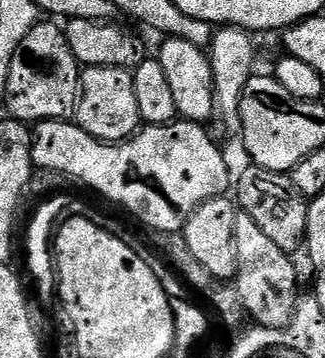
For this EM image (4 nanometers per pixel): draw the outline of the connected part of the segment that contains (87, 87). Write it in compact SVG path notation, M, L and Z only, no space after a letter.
M83 67L73 119L82 131L101 143L122 143L131 138L143 123L141 109L137 109L137 96L133 93L132 72L120 67Z

